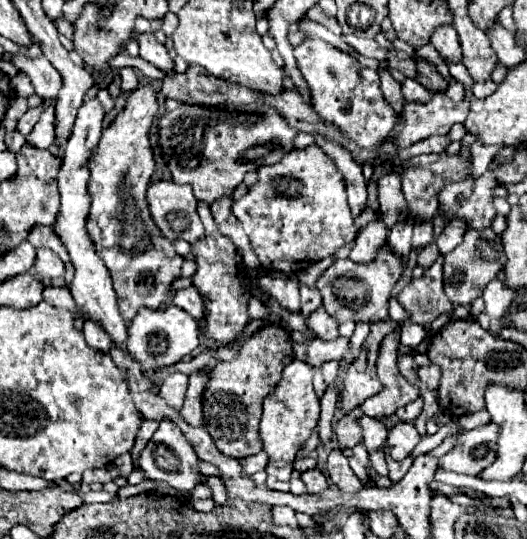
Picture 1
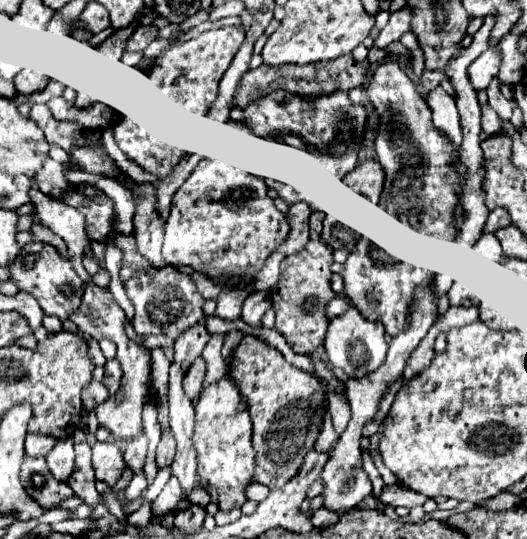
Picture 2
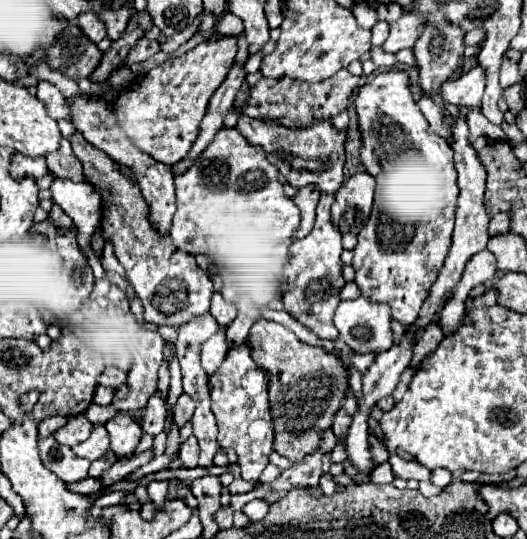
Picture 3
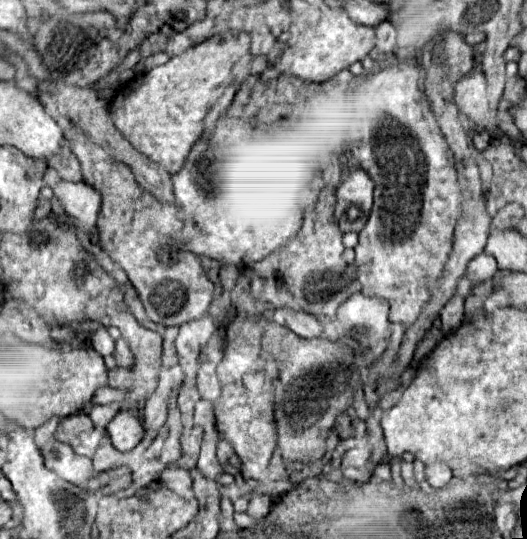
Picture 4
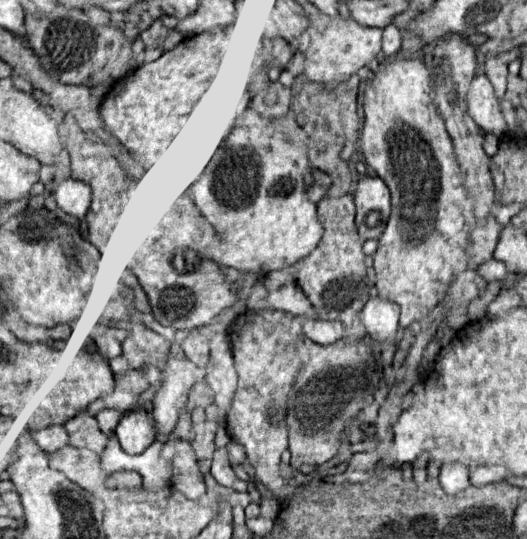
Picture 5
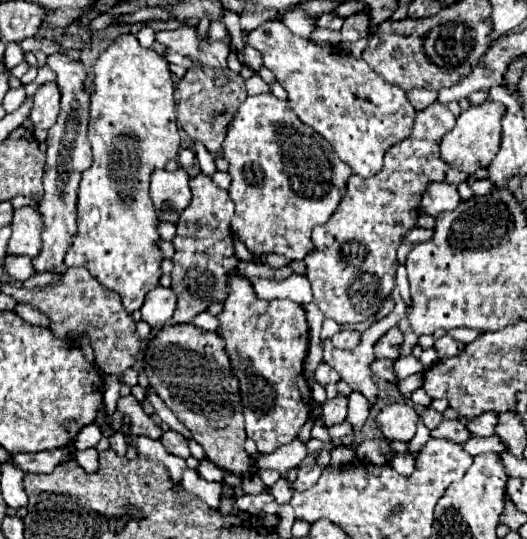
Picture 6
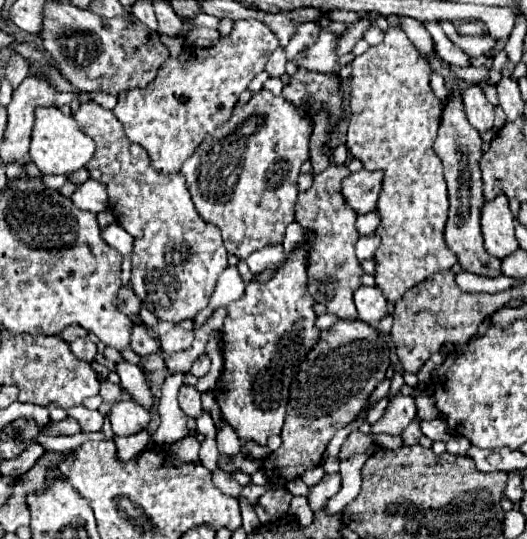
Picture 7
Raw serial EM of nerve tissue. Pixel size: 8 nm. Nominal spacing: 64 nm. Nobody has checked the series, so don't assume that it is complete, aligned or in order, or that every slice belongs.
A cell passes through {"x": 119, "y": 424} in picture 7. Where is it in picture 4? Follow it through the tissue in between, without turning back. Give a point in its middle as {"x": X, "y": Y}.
{"x": 126, "y": 432}

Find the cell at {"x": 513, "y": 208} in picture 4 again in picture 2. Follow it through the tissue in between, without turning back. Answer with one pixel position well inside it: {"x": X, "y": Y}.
{"x": 498, "y": 219}

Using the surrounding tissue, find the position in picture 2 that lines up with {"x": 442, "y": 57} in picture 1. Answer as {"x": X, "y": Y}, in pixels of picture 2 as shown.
{"x": 94, "y": 40}

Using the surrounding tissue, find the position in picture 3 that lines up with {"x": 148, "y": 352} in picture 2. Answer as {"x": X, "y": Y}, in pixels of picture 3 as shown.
{"x": 156, "y": 337}

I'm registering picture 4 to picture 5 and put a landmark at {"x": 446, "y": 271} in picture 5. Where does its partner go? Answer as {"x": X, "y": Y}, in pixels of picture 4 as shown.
{"x": 436, "y": 266}

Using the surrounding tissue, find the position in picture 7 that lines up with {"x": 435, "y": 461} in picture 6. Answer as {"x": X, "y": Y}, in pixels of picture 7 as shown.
{"x": 91, "y": 461}

